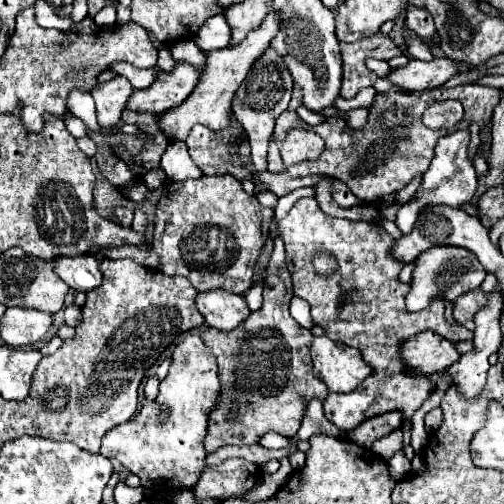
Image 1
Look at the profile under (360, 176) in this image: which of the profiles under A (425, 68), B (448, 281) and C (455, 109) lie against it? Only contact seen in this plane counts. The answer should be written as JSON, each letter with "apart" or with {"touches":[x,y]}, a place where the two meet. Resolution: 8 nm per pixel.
{"A":{"touches":[423,90]},"B":"apart","C":{"touches":[443,128]}}

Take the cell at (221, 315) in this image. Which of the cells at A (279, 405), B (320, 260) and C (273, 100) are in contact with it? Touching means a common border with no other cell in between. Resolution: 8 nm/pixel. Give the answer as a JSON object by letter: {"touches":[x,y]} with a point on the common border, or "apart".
{"A":{"touches":[230,330]},"B":"apart","C":"apart"}

